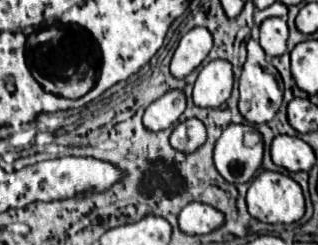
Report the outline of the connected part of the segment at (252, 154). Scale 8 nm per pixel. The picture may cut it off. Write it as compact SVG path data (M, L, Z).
M229 124L215 144L213 162L227 182L249 182L261 166L263 142L247 148L243 144L243 134L243 124Z

